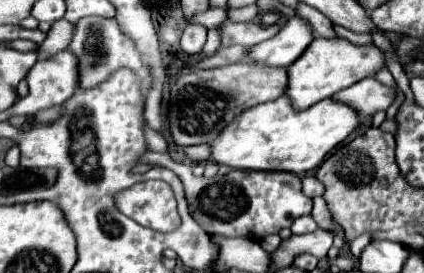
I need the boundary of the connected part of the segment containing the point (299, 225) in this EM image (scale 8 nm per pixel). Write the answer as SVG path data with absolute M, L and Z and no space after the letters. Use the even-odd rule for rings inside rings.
M300 216L298 220L294 220L290 230L292 230L292 234L308 234L308 232L318 230L318 224L314 222L312 216Z

